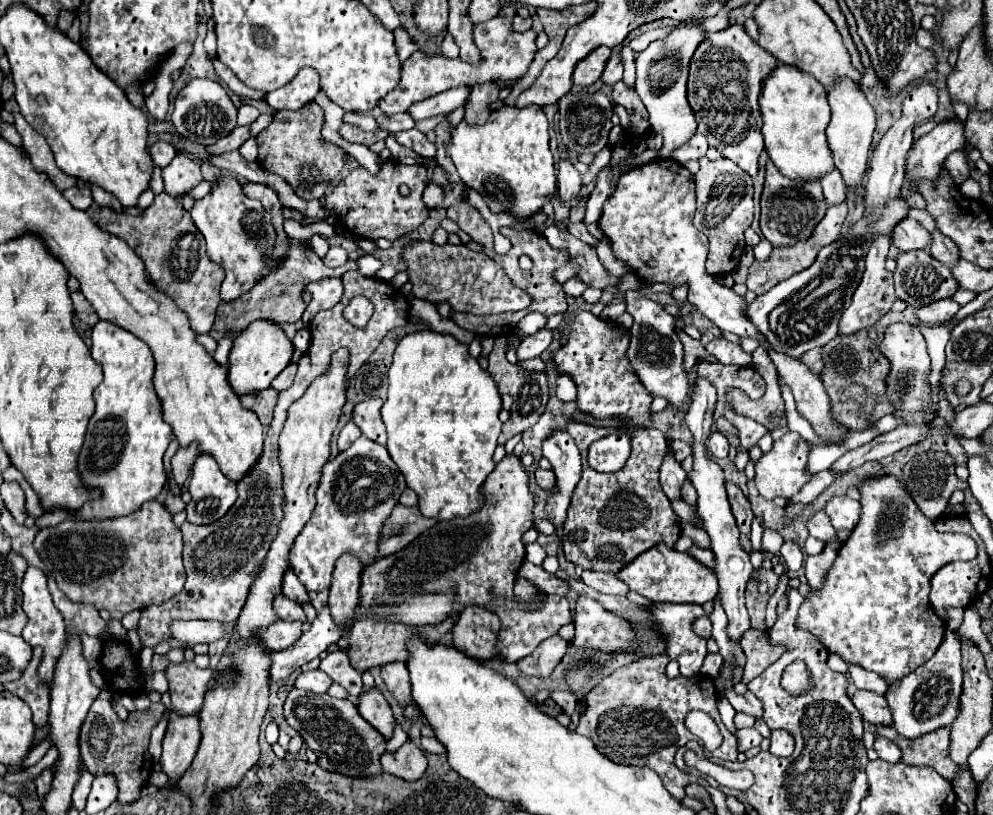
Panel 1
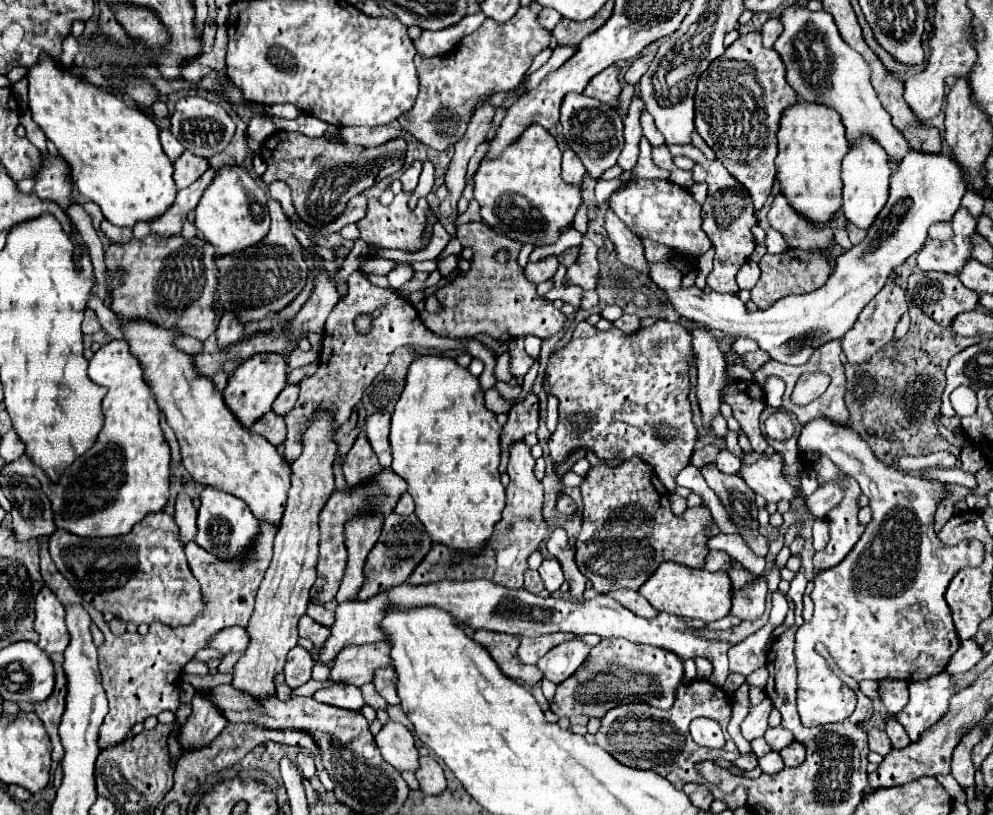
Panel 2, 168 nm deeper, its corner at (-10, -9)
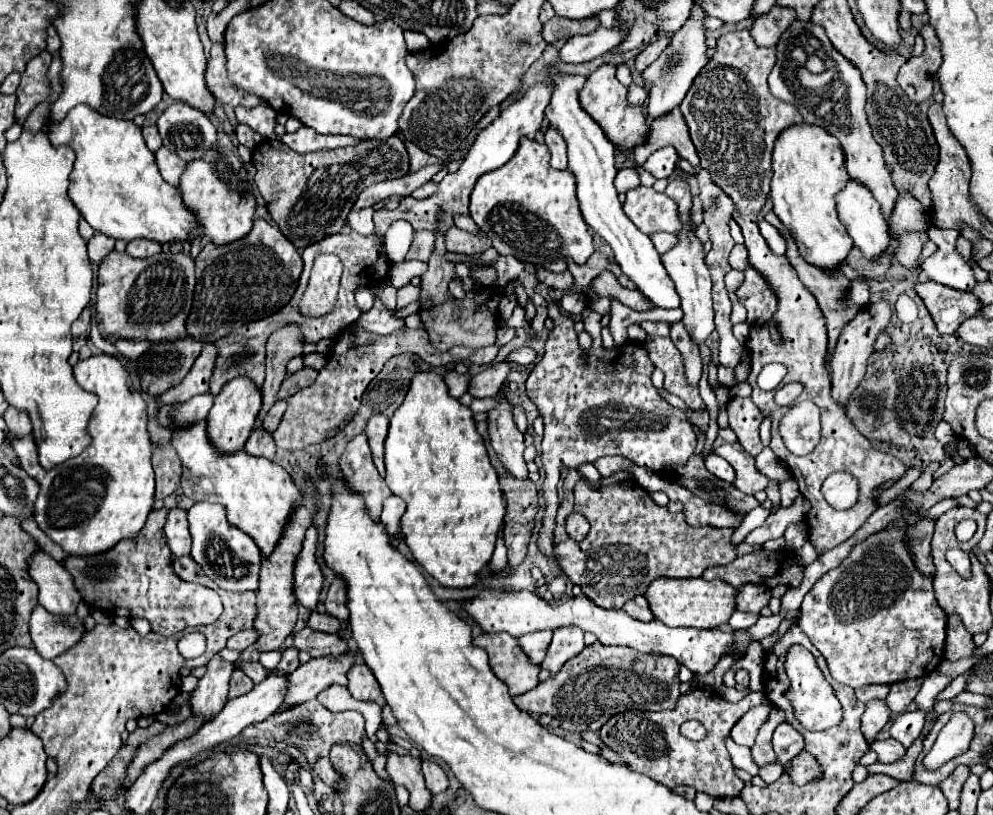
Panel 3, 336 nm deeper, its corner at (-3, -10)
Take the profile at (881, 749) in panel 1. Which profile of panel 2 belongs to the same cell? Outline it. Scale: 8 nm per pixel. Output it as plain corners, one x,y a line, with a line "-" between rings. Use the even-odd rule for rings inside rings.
878,727
868,731
868,745
870,745
870,751
876,751
880,755
886,755
886,753
892,751
888,735
882,729
878,729

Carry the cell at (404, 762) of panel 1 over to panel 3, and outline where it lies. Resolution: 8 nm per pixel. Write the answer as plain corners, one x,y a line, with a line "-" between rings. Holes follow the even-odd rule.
423,760
423,774
425,774
425,782
427,782
427,790
431,794
441,794
447,790
449,782
445,772
437,766
437,762
433,760

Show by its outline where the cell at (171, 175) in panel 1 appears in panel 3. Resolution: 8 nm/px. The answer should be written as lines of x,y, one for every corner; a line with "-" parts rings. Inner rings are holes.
157,150
155,152
155,158
157,158
157,166
159,166
159,170
161,170
161,176
171,184
171,186
179,186
179,182
181,182
181,174
185,172
185,162
177,156
177,154
173,154
173,152
169,152
169,150

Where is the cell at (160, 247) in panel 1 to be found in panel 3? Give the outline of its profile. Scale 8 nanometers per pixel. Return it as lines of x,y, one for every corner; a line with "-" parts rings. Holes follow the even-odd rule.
111,252
97,272
97,320
103,336
133,338
133,340
177,340
187,336
187,316
193,304
195,290
195,266
189,252
159,252
153,258
137,260
125,252

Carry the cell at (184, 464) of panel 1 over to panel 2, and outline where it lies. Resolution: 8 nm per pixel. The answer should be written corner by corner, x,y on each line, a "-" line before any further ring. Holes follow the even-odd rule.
180,493
176,499
174,521
180,529
182,543
194,541
194,537
196,537
196,507
192,505
192,499
186,493

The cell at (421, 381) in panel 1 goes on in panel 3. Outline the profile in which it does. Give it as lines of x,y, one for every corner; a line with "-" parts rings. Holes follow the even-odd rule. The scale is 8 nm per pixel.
435,372
413,376
403,404
389,422
385,468
387,486
407,504
401,526
415,560
443,586
473,586
475,574
491,560
505,506
473,412
449,396
443,376

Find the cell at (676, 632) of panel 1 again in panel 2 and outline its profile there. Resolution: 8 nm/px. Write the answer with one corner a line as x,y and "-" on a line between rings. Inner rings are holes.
728,615
728,617
720,619
720,621
708,623
708,629
732,629
732,627
736,627
736,625
740,625
740,623
742,623
742,619
734,617
734,615

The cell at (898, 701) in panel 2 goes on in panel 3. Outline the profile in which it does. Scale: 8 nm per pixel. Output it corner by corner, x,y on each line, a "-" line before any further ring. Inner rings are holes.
915,678
915,680
903,680
903,682
891,684
891,692
889,692
885,702
887,702
893,716
907,710
907,706
915,700
915,696
921,688
921,682
923,682
921,678

